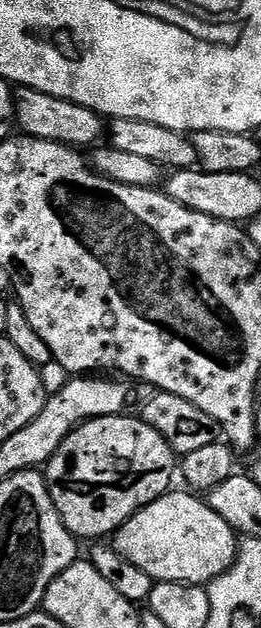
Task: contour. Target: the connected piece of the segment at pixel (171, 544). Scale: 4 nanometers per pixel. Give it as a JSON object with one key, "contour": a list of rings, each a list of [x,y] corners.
{"contour":[[[170,492],[147,504],[123,523],[115,535],[121,555],[135,568],[143,568],[154,582],[182,582],[205,586],[229,573],[237,558],[239,535],[196,493]]]}

